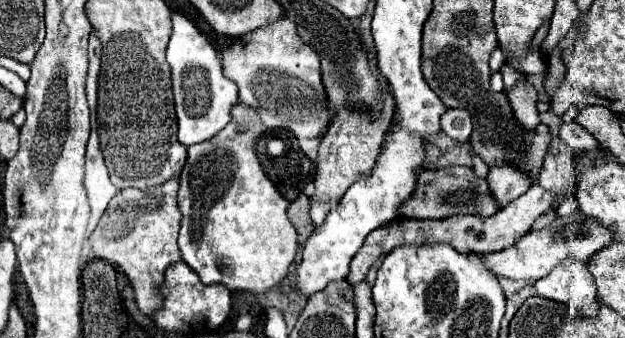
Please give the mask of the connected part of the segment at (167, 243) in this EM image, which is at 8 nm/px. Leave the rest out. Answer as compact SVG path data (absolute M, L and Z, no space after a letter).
M171 178L147 190L125 188L111 198L95 232L89 236L89 242L97 258L123 268L135 290L135 302L145 316L153 316L161 304L161 286L165 282L167 266L182 260L177 246L181 222L177 192L179 192L177 178Z

